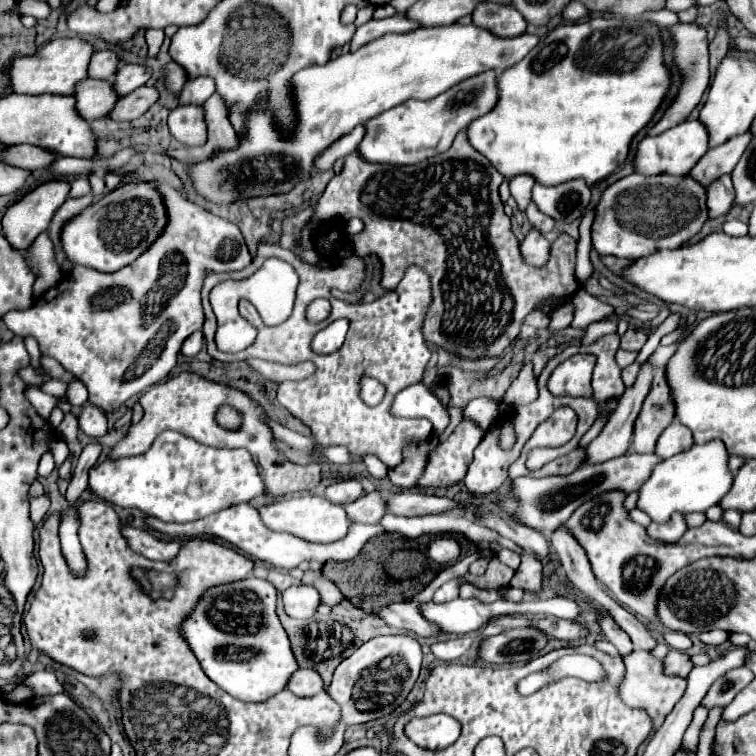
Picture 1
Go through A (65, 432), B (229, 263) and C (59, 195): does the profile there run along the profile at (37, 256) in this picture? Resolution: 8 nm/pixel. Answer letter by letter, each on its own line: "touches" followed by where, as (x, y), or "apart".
A: apart
B: touches (50, 288)
C: touches (32, 242)

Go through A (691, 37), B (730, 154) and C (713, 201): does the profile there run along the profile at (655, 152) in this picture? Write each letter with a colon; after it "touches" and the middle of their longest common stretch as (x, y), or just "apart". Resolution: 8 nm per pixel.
A: touches (671, 127)
B: touches (698, 160)
C: apart

